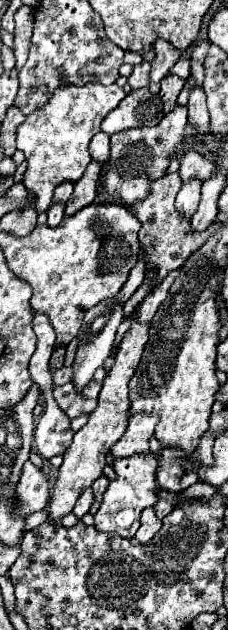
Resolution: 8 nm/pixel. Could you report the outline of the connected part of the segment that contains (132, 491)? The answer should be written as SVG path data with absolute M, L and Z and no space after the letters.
M142 453L142 455L134 455L134 457L122 457L122 459L114 459L114 469L116 469L116 481L110 481L108 489L104 491L104 499L100 509L96 511L94 519L94 527L98 531L106 531L106 533L116 533L120 537L134 537L138 527L140 527L140 513L146 507L152 507L158 497L158 485L154 483L154 471L156 471L158 463L152 457L152 453Z

